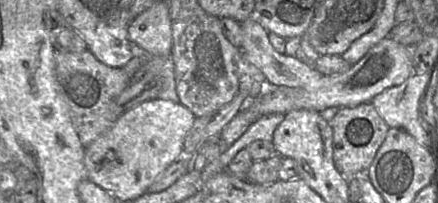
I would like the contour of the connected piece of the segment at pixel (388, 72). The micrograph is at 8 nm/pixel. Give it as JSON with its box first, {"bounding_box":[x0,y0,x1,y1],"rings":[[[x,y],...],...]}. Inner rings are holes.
{"bounding_box":[254,38,415,116],"rings":[[[390,38],[374,45],[355,65],[343,73],[322,75],[311,88],[290,88],[269,85],[254,101],[259,116],[286,115],[292,110],[309,109],[321,112],[330,107],[353,108],[371,100],[386,89],[398,86],[415,74],[411,49]]]}

